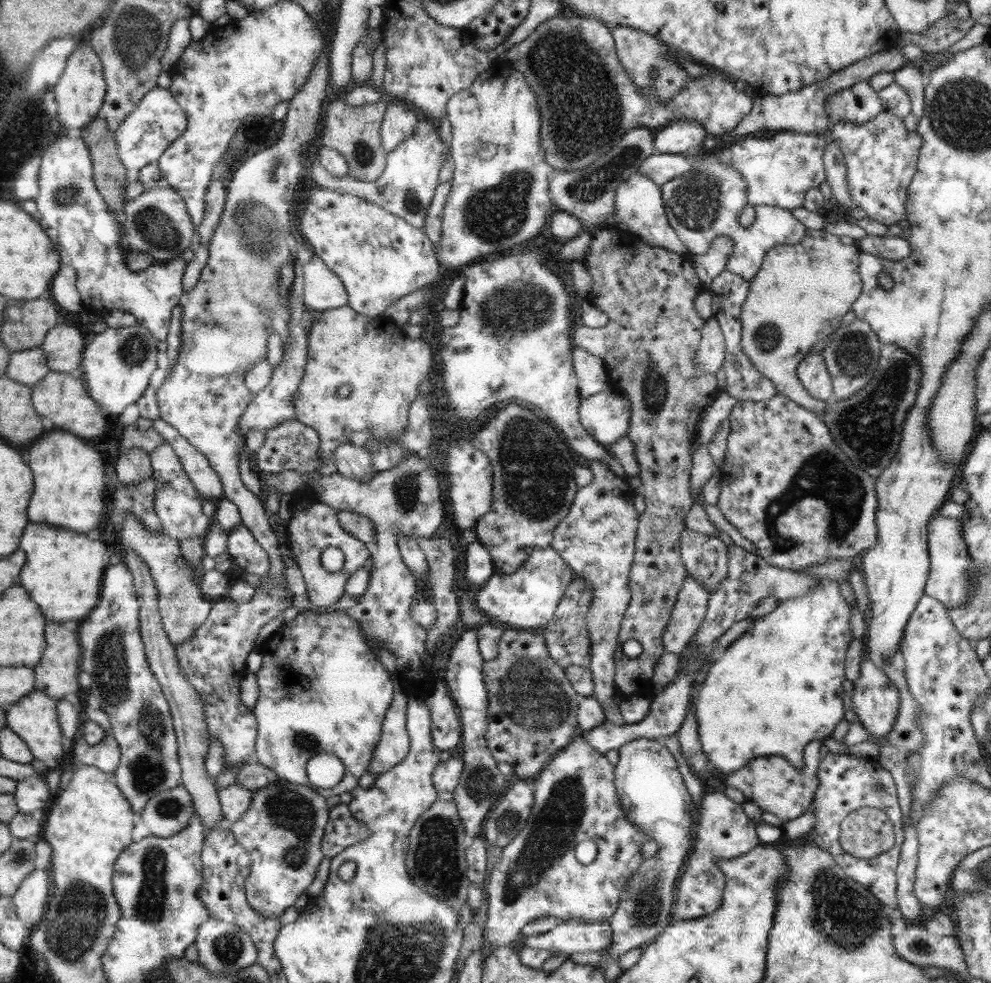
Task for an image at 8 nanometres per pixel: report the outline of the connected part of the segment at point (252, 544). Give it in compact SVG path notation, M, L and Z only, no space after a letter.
M244 523L232 527L226 535L226 543L227 553L246 573L258 574L261 578L267 576L271 568L268 553L260 546Z

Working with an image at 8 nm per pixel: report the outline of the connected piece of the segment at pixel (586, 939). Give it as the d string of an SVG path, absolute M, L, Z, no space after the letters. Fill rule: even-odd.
M579 920L561 921L559 926L534 936L523 935L523 944L540 950L556 950L567 955L574 952L605 952L612 940L607 923L586 923Z

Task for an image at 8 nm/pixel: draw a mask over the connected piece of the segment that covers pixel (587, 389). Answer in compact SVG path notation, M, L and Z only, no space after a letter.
M575 346L572 349L572 354L577 387L581 398L610 389L611 382L608 379L608 373L606 373L606 366L598 356Z

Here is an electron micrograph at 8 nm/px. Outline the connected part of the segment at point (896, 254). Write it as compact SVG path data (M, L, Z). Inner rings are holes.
M866 235L859 240L859 250L888 260L900 260L910 256L910 243L900 236Z

